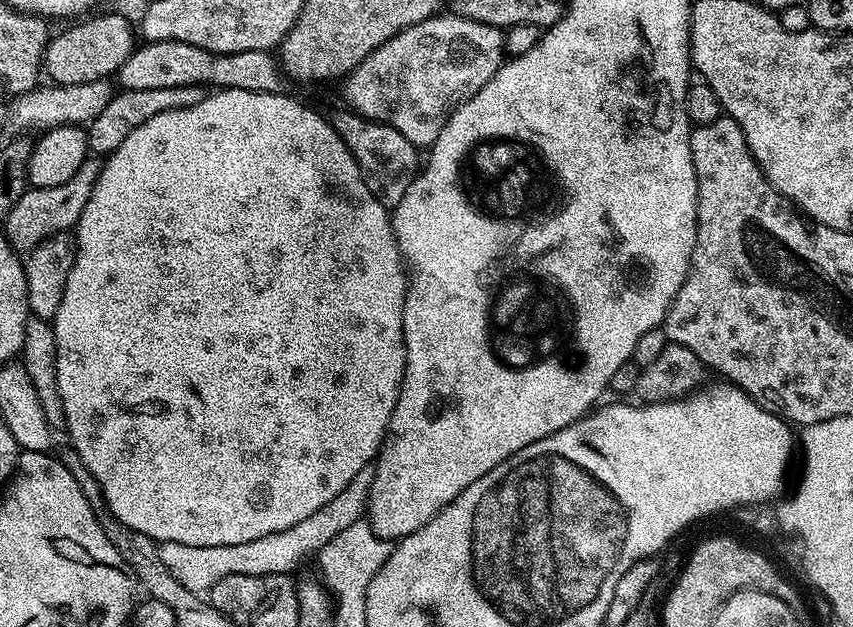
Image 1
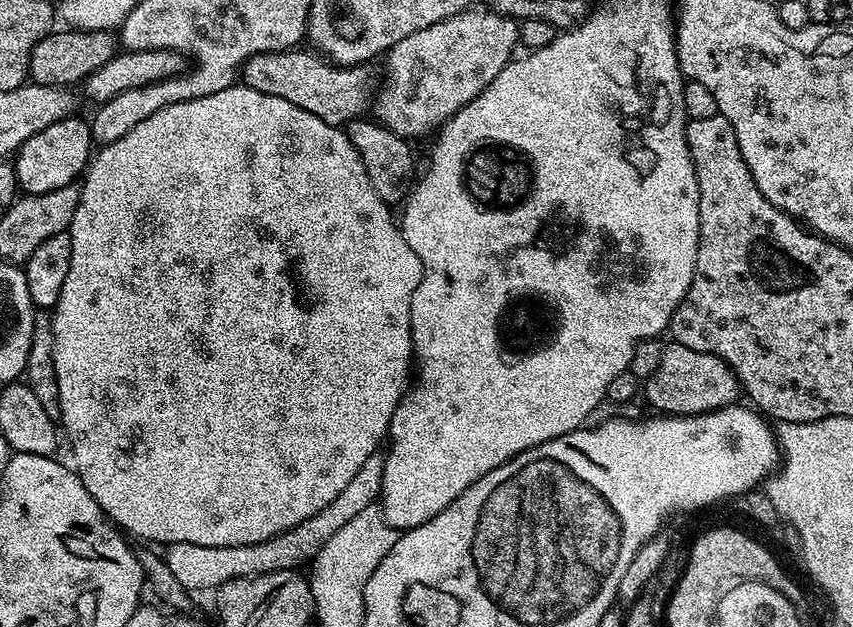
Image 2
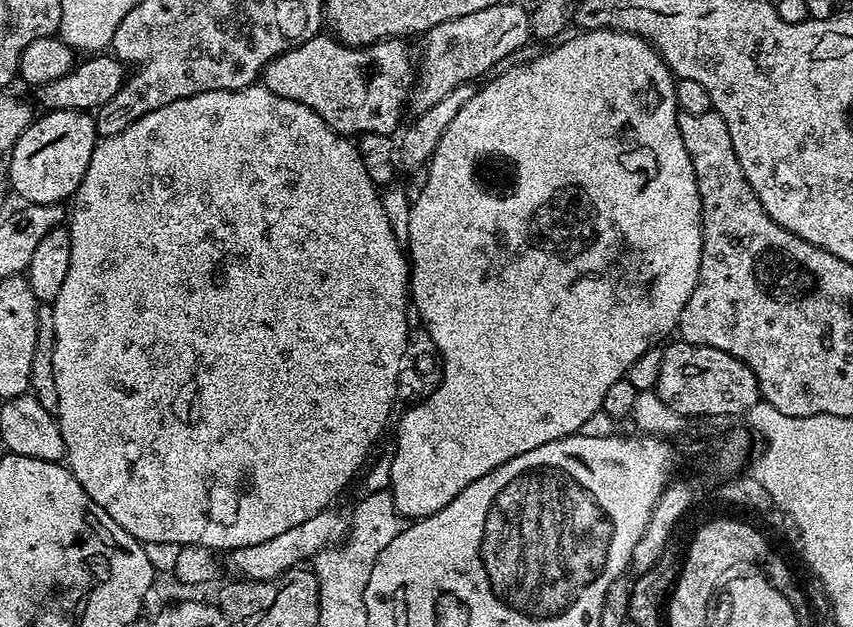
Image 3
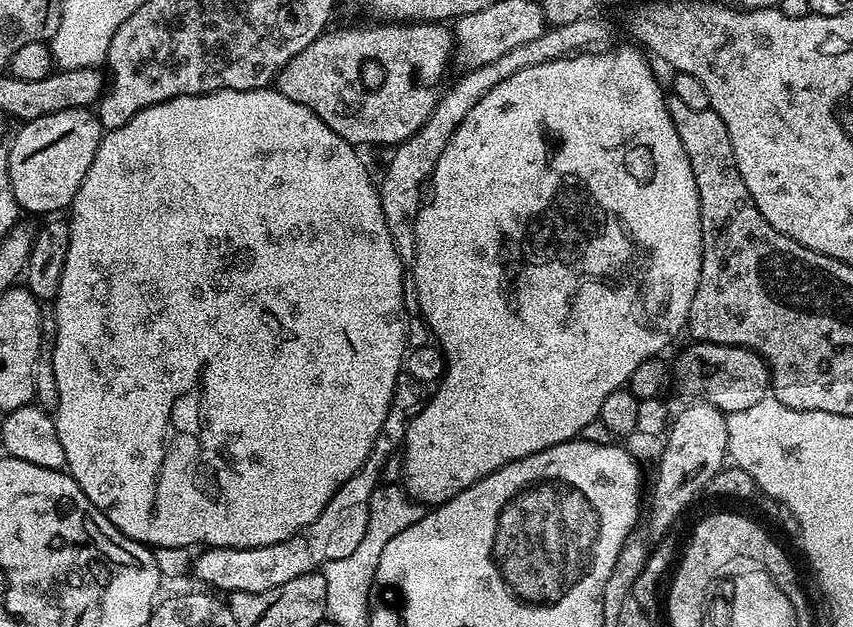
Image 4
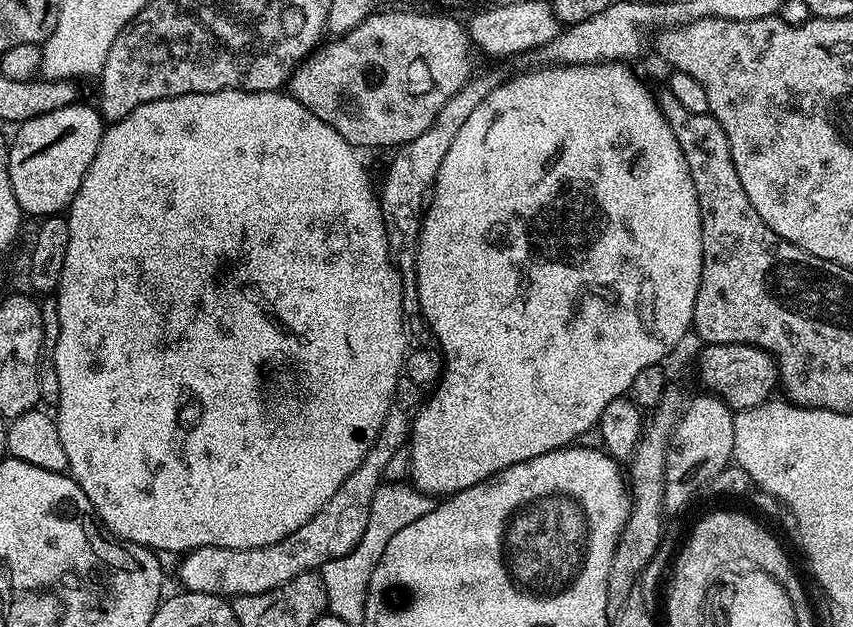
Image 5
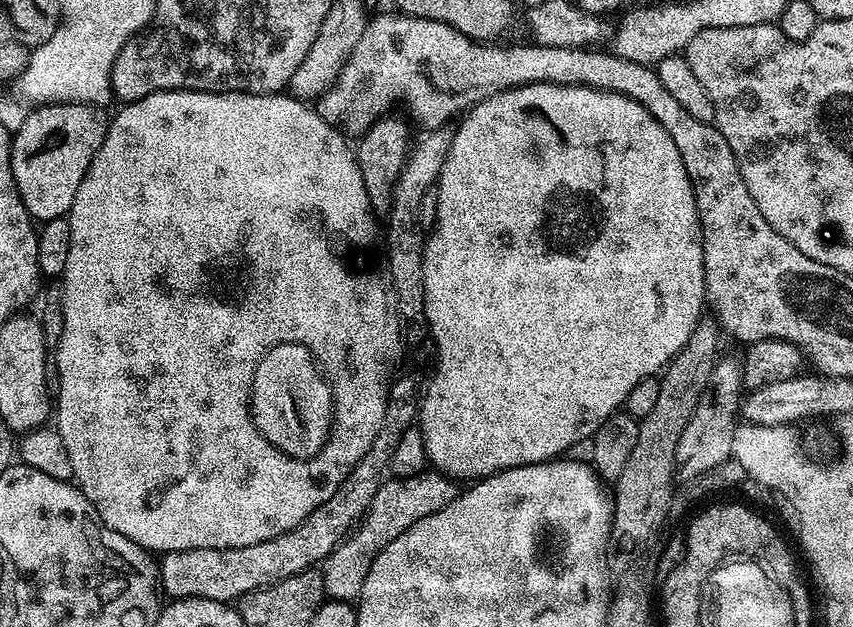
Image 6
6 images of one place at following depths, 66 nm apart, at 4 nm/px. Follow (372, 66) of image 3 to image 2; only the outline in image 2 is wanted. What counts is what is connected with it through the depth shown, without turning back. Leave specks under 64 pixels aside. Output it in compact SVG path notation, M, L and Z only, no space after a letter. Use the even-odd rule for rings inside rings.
M285 50L254 54L242 69L242 84L262 94L274 94L274 98L286 98L302 110L310 110L322 122L347 126L352 120L361 119L364 112L373 107L378 91L378 76L371 72L368 64L345 66L333 64L331 60L315 50Z

